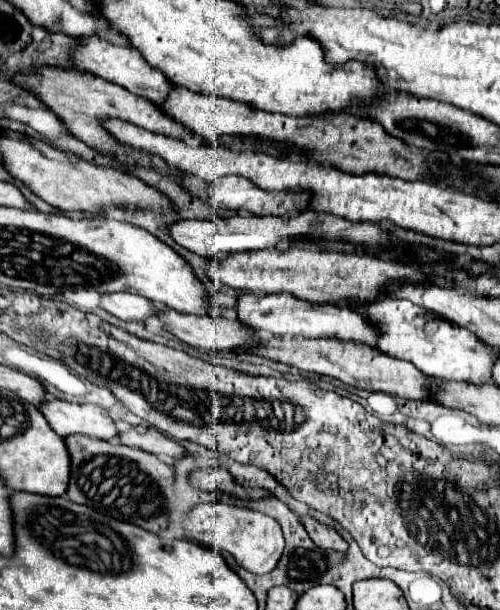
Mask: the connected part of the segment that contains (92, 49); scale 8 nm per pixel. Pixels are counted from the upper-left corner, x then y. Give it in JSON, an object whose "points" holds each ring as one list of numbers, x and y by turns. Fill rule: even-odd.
{"points":[[89,37,79,41,79,47,73,51,73,57,79,69,93,73,97,77,103,77,111,83,117,83,127,91,131,91,133,95,153,101,155,105,159,105,159,101,163,101,163,97,167,97,167,93,171,91,171,81,167,81,167,77,163,77,159,69,151,69,151,65,147,65,143,57,139,57,139,53,135,53,131,47,113,45,111,41,105,41,101,37]]}

